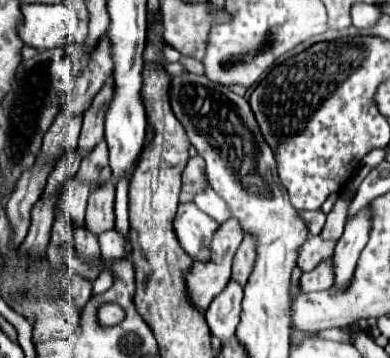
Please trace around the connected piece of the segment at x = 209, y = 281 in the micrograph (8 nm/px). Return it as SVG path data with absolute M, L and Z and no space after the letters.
M230 218L226 222L222 222L218 226L218 230L214 232L212 236L212 242L210 242L210 260L208 262L194 262L192 268L184 274L184 284L186 284L186 294L188 294L188 300L194 304L194 308L198 308L200 312L206 312L212 298L216 294L220 294L224 290L224 286L228 284L230 280L230 268L232 268L232 258L240 246L244 238L244 232L242 232L242 226L236 218Z

